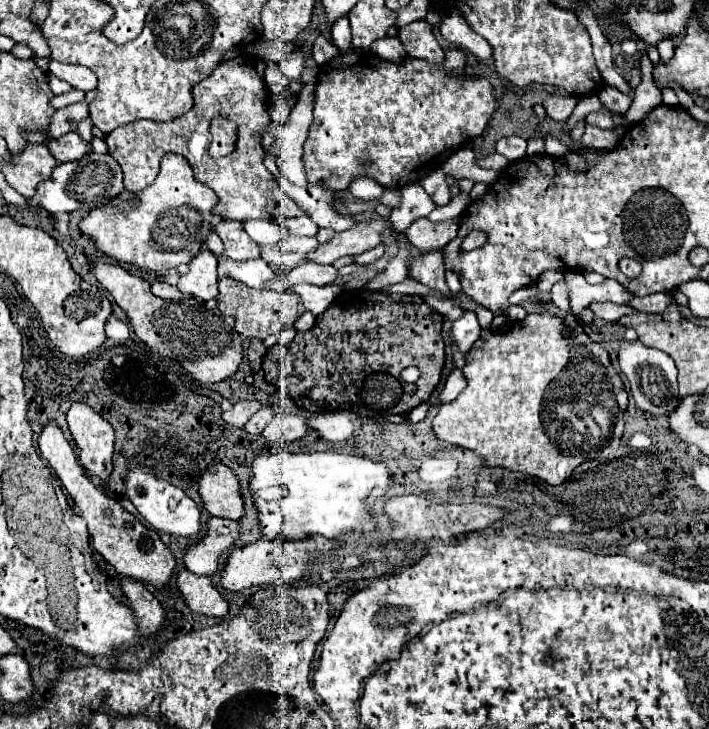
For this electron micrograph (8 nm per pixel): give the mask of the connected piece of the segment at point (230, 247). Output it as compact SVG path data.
M223 219L217 227L215 233L223 241L223 255L233 259L233 261L249 261L259 257L259 245L243 231L243 225L237 221L227 221Z

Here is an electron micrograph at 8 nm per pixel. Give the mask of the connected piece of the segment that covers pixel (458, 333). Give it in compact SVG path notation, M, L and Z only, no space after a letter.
M465 311L465 315L453 323L451 341L457 343L457 349L465 355L477 341L477 331L479 331L477 315L473 311Z

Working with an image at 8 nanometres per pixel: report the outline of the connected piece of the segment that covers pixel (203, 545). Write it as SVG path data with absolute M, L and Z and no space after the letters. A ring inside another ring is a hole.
M219 517L207 521L205 535L191 547L187 547L183 561L195 575L211 575L219 567L219 555L227 551L239 537L239 523Z

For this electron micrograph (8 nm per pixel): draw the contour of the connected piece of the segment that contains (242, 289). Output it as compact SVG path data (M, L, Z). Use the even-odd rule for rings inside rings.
M221 279L219 281L219 311L231 315L235 319L235 331L245 339L265 339L281 329L287 329L295 323L299 315L299 297L293 291L269 291L269 289L251 289L235 279Z

